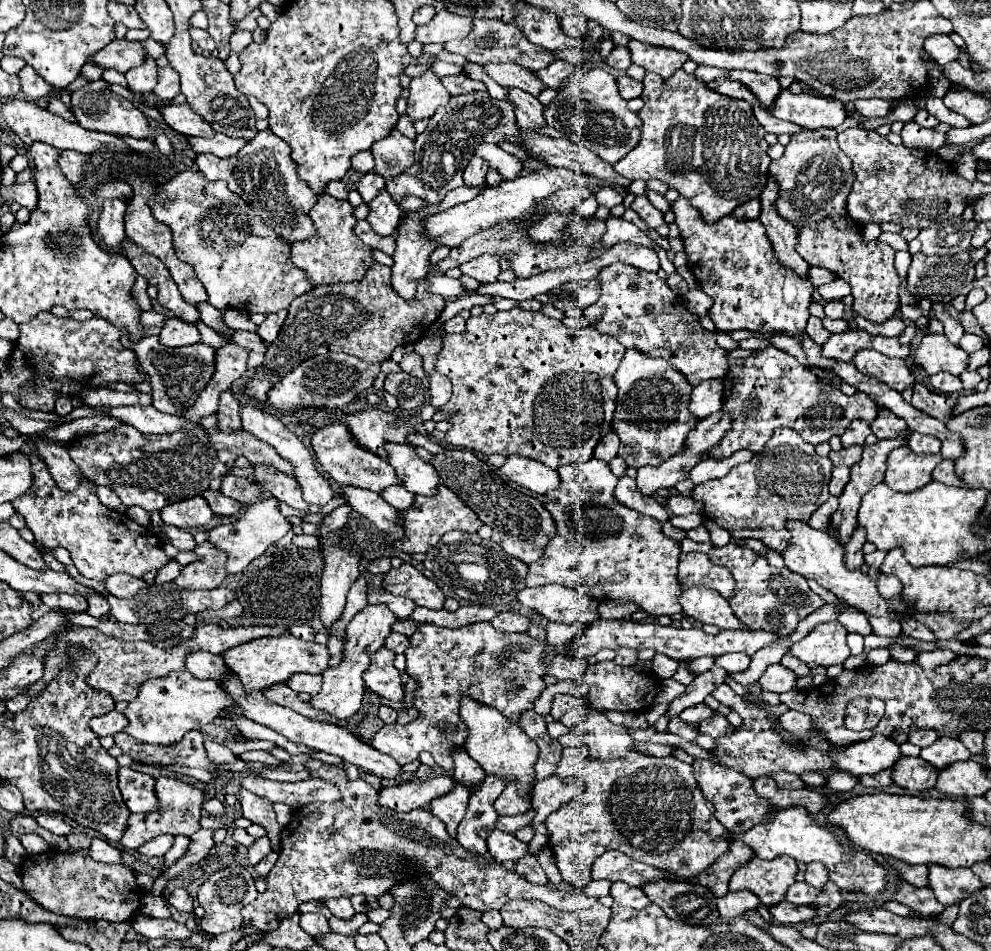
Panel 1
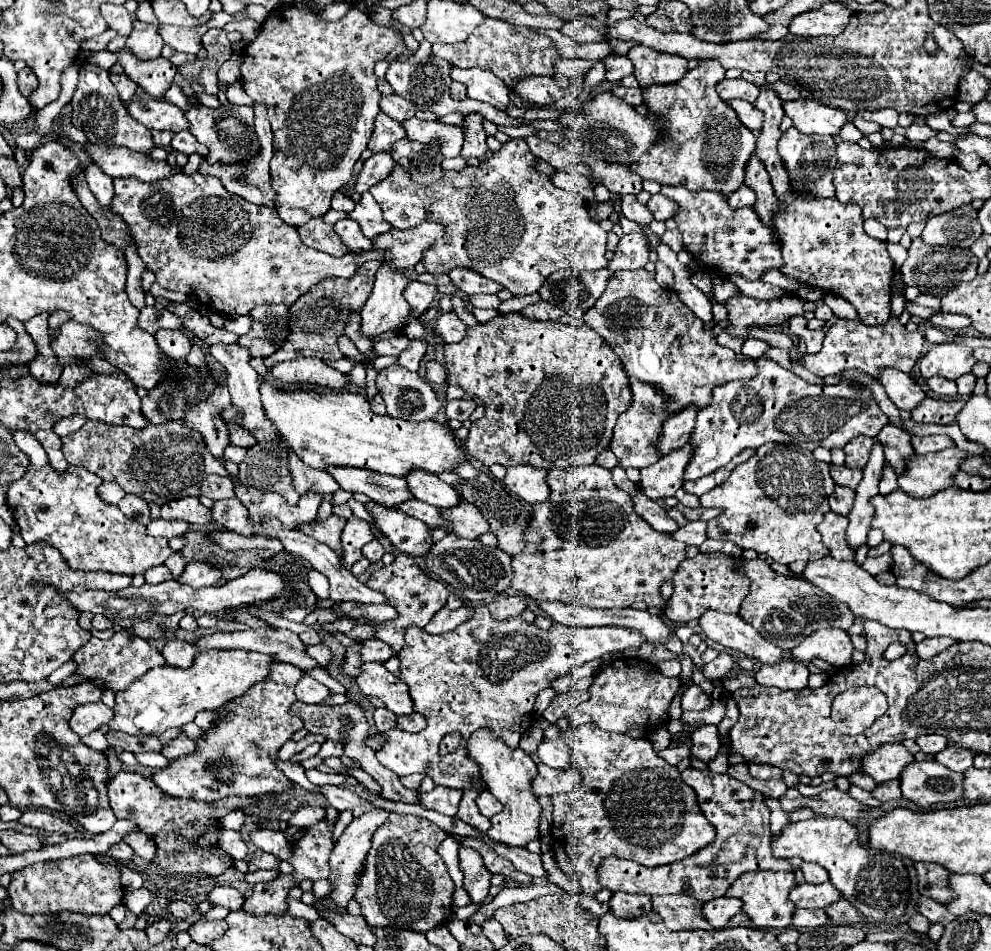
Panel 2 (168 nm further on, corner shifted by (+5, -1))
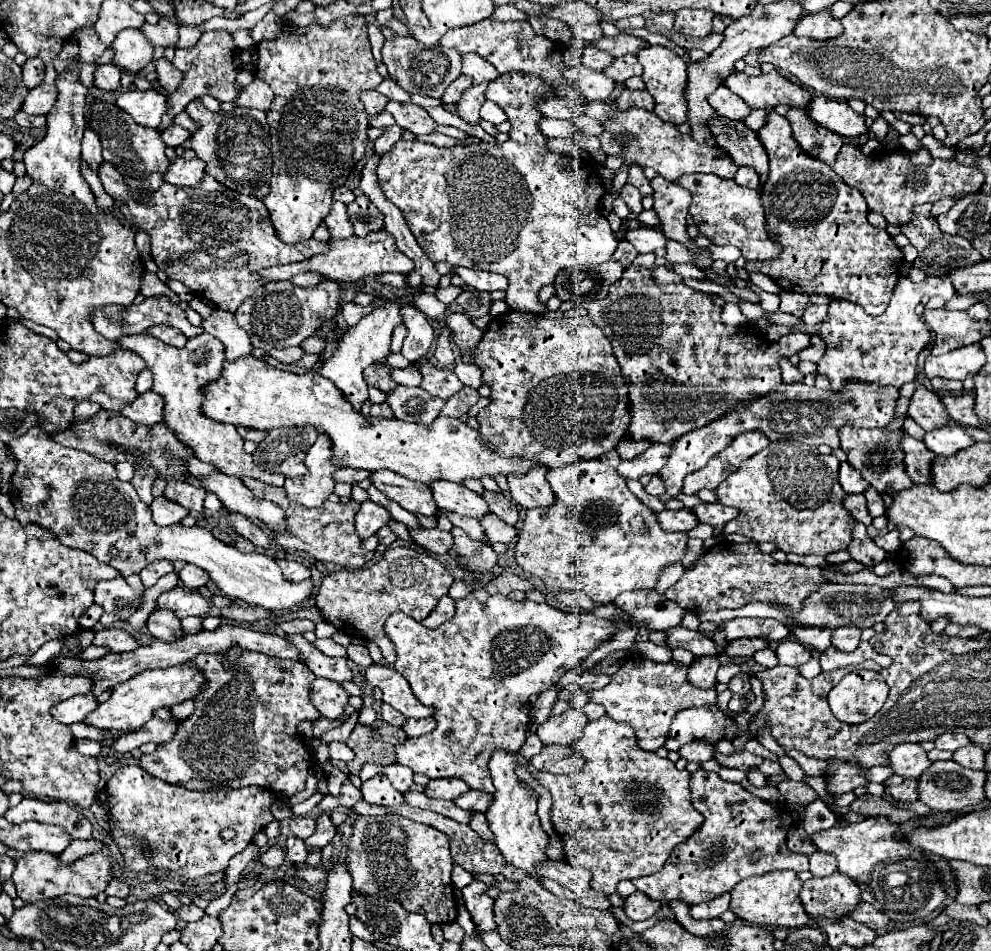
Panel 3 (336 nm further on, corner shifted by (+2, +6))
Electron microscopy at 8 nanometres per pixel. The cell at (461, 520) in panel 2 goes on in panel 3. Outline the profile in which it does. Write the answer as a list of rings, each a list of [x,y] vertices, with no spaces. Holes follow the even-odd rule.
[[[488,514],[488,516],[480,516],[478,518],[480,524],[484,526],[484,536],[490,544],[494,542],[504,542],[504,544],[510,544],[516,536],[516,528],[514,526],[508,526],[504,524],[496,514]]]

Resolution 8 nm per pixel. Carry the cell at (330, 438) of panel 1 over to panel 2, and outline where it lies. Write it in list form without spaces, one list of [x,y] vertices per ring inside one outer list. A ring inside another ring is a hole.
[[[331,467],[329,473],[339,481],[341,489],[345,491],[357,491],[365,493],[373,501],[395,507],[399,503],[405,503],[413,499],[413,493],[407,487],[407,481],[401,477],[389,477],[389,475],[377,475],[375,471],[365,469],[353,469],[353,467]]]

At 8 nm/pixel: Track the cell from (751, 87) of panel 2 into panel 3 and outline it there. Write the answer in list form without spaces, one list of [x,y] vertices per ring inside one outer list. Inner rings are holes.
[[[776,70],[760,76],[746,76],[744,72],[734,72],[728,76],[728,80],[724,80],[724,86],[728,86],[752,108],[768,108],[778,104],[804,108],[812,98],[806,88],[790,82]]]

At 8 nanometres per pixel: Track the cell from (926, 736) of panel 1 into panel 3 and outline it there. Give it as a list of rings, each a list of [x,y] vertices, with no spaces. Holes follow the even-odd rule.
[[[946,732],[944,736],[938,736],[934,740],[934,746],[936,748],[950,750],[950,752],[954,752],[954,750],[958,750],[962,746],[968,746],[968,744],[970,744],[970,740],[964,734],[956,734],[956,732]]]

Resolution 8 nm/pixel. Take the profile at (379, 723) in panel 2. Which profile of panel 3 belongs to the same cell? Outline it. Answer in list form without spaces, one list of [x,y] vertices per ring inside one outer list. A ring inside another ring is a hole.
[[[382,704],[382,720],[384,722],[388,722],[388,724],[392,724],[392,726],[402,726],[402,722],[406,720],[396,708],[392,708],[392,706],[388,706],[388,704]]]

